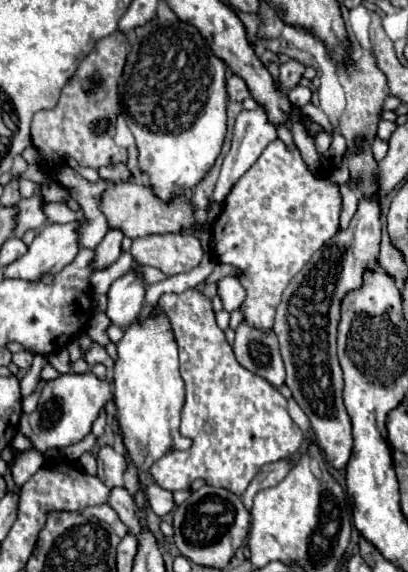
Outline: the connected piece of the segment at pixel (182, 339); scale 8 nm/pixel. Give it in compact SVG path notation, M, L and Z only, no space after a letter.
M185 290L181 294L163 294L157 306L169 316L175 340L179 344L179 372L185 382L185 404L181 410L179 432L181 436L193 438L193 446L189 452L179 450L167 452L149 468L149 474L153 476L155 484L169 492L185 490L197 478L203 478L209 486L219 486L241 496L263 464L291 458L297 454L297 450L303 444L303 432L291 420L285 396L277 388L273 388L267 380L255 376L235 360L235 354L229 342L225 340L223 330L215 322L211 300L207 300L203 292Z

